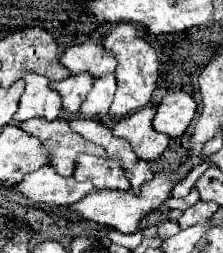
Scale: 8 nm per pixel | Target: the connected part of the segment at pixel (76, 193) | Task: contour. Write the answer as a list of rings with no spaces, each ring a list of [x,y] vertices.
[[[44,165],[38,171],[28,173],[18,185],[16,191],[26,195],[34,207],[44,203],[48,205],[72,205],[80,197],[88,195],[94,189],[92,181],[76,181],[74,177],[62,177],[52,165]]]

